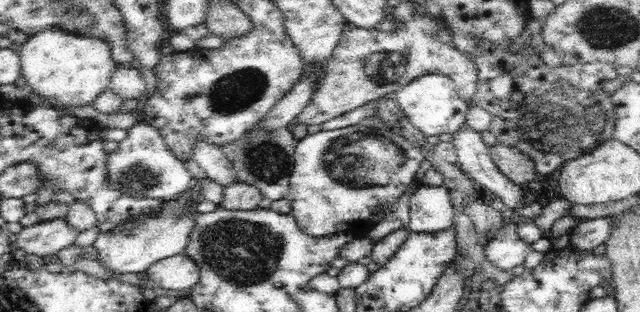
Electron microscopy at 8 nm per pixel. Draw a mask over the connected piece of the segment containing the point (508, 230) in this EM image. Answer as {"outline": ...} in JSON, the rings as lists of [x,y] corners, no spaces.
{"outline":[[[508,222],[494,233],[485,245],[485,256],[495,269],[511,271],[516,265],[523,265],[528,253],[532,253],[532,244],[520,239],[516,223]]]}

